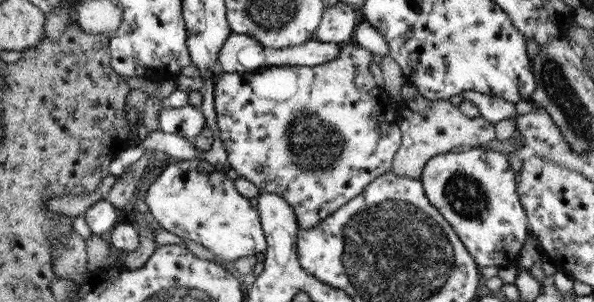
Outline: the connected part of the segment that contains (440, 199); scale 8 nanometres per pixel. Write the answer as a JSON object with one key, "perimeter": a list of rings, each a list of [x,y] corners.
{"perimeter":[[[470,147],[455,152],[437,154],[426,162],[419,179],[422,181],[424,193],[430,204],[438,208],[438,212],[452,226],[480,268],[497,266],[501,269],[516,265],[520,249],[526,242],[526,237],[529,236],[528,221],[526,220],[526,210],[522,207],[517,194],[517,176],[502,151]]]}

